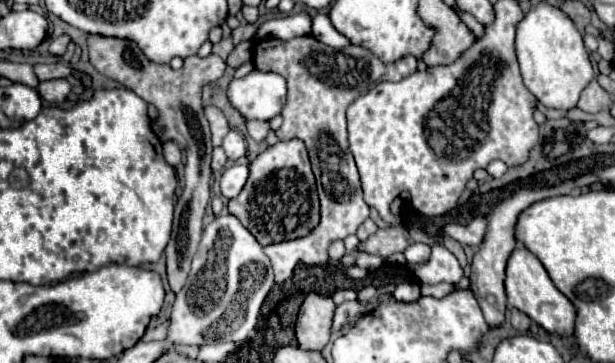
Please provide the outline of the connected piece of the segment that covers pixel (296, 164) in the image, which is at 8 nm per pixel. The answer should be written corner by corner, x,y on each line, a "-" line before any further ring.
286,140
268,146
250,162
250,178
242,192
228,200
228,210
246,226
260,246
304,238
318,226
320,202
308,152
302,140

